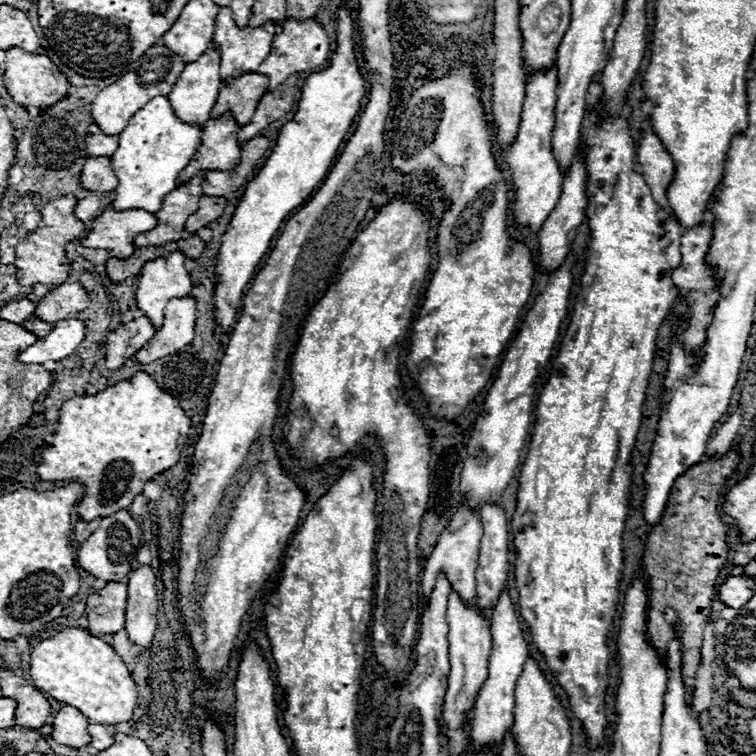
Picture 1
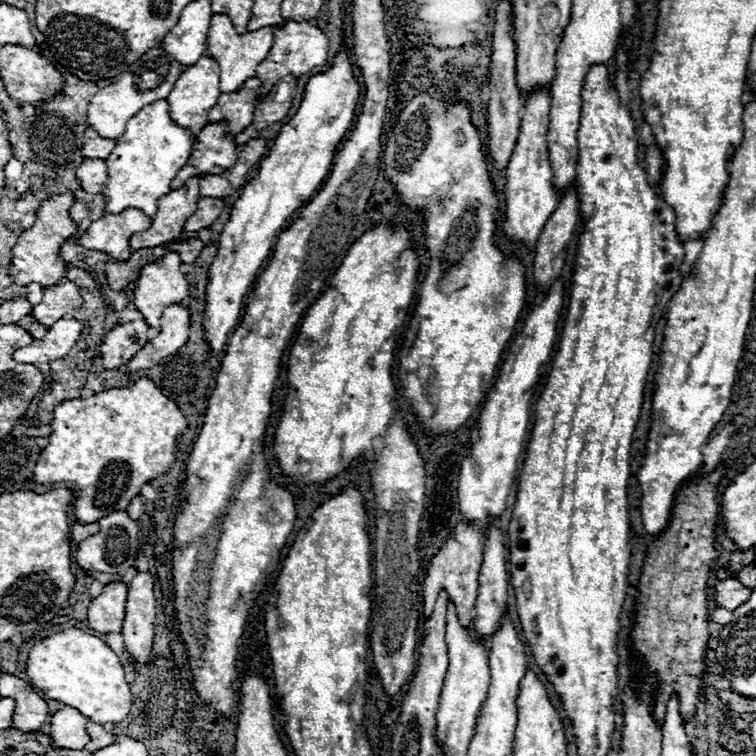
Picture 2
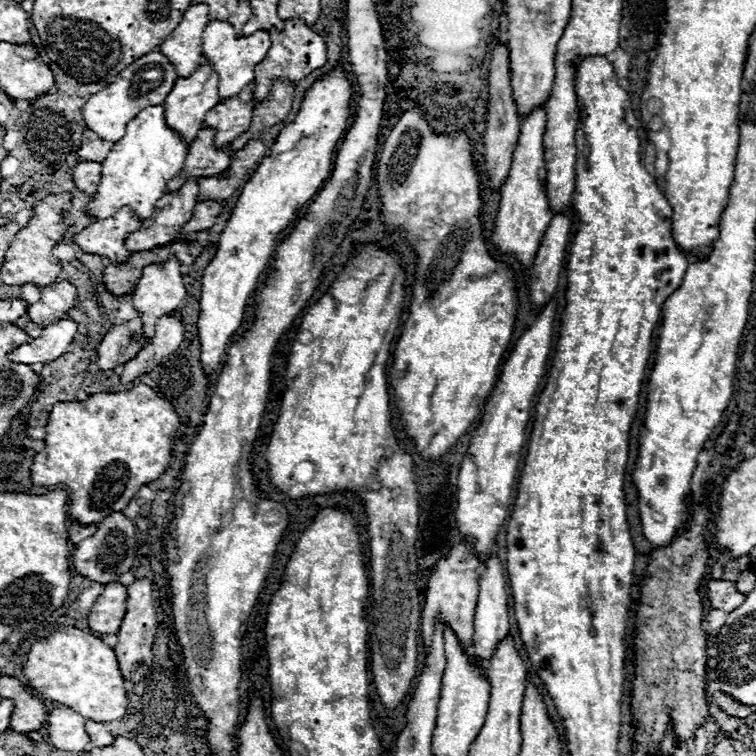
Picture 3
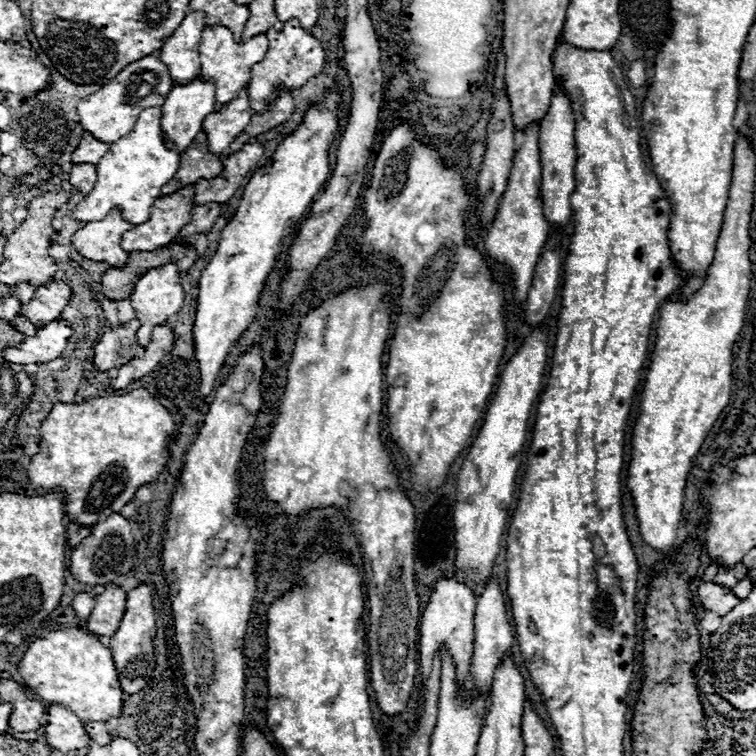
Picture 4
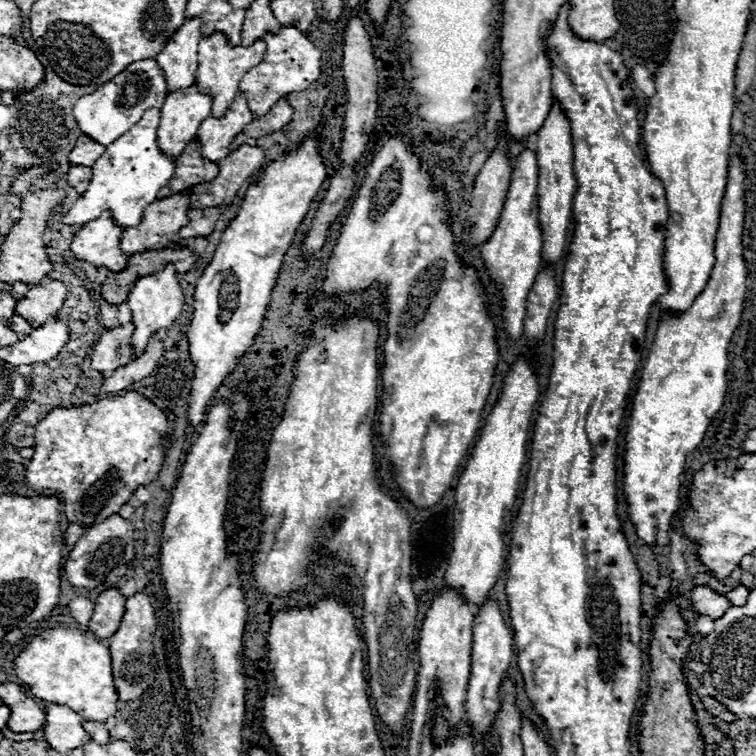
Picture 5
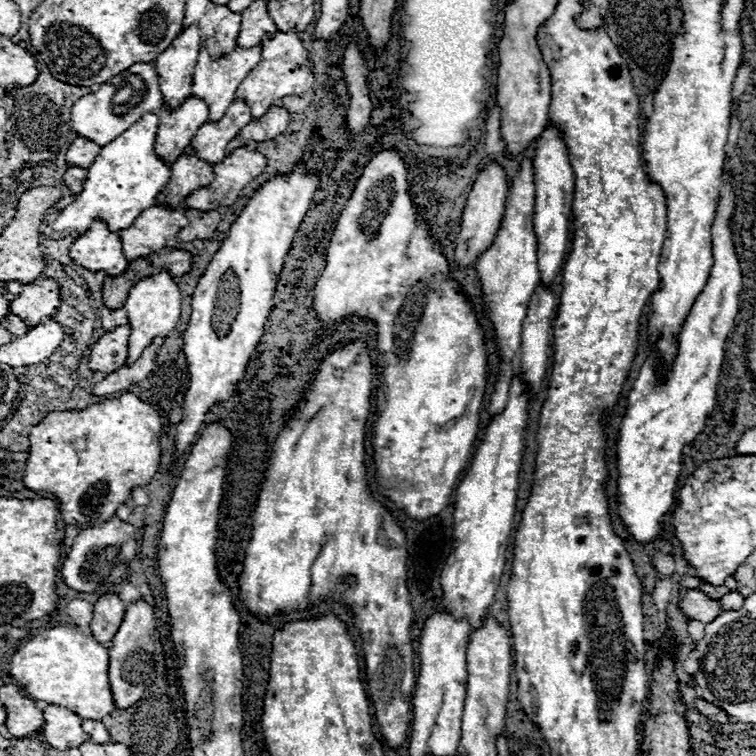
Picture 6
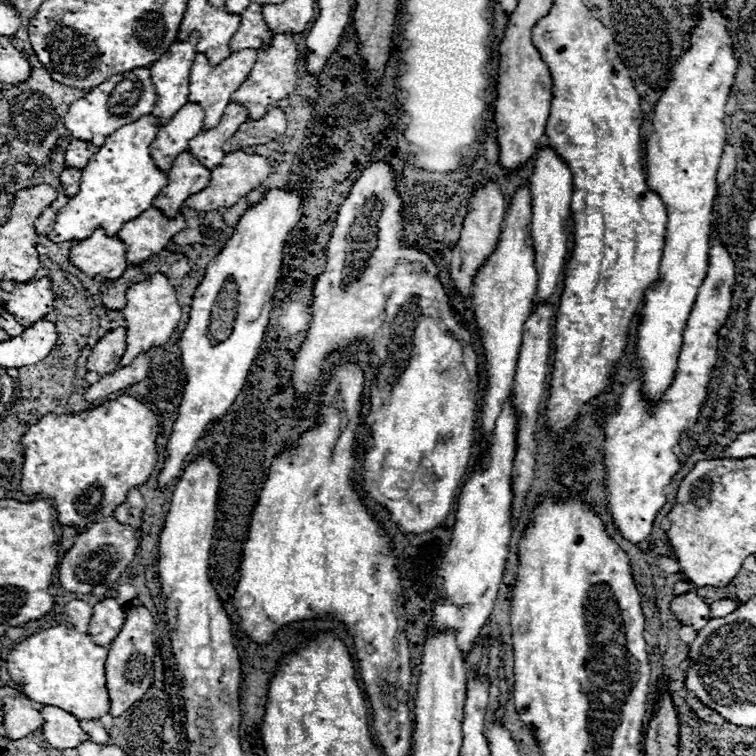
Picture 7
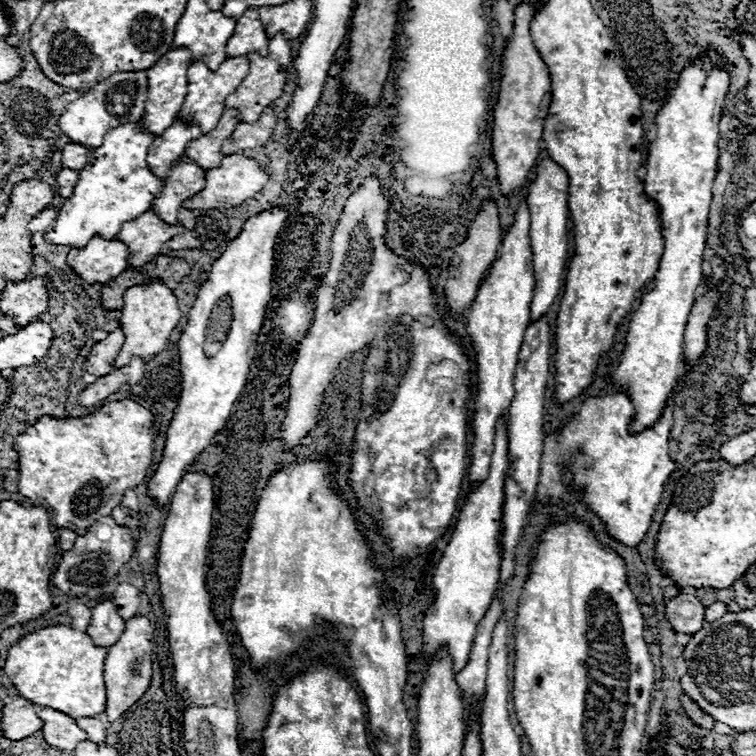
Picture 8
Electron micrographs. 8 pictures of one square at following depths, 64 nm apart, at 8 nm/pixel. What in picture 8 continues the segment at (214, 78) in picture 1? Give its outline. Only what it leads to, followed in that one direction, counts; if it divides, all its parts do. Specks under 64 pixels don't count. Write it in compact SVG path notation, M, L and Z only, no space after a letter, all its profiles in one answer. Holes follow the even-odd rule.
M180 118L172 128L166 128L148 148L148 166L160 178L166 178L174 162L184 154L184 148L190 140L200 136L200 128L196 124L184 124Z

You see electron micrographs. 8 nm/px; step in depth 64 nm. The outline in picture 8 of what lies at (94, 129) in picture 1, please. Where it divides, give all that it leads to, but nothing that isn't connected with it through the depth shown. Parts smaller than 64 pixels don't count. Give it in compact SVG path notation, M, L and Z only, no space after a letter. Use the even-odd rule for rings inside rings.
M70 142L62 150L62 164L66 168L72 168L72 170L82 170L86 166L90 154L92 154L92 148L82 146L82 144L76 144L76 142Z

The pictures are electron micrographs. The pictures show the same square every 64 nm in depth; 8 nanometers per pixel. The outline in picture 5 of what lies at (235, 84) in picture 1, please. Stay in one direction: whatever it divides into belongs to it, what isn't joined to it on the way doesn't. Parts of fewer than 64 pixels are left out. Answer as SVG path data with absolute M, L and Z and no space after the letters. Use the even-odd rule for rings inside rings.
M240 92L240 96L236 96L236 100L228 106L228 112L224 116L220 116L220 118L208 116L208 120L204 120L204 124L200 124L198 140L202 144L202 154L214 162L226 158L230 154L228 146L230 146L232 138L236 134L240 134L242 128L252 122L252 118L254 116L248 108L248 100Z

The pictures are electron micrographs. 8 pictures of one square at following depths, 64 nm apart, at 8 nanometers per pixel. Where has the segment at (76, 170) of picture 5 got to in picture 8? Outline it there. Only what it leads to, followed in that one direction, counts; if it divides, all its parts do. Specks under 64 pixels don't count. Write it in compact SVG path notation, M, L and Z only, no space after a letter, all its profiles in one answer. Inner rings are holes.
M62 168L56 178L58 180L58 194L62 198L70 198L74 194L74 186L76 186L78 178L80 178L80 172L70 170L70 168Z

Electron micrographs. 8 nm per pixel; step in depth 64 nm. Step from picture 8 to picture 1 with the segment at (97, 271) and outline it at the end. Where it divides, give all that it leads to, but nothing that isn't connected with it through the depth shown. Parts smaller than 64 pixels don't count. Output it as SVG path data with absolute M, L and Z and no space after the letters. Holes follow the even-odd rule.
M110 204L92 222L92 228L90 228L88 236L82 238L82 246L86 246L86 248L106 248L106 250L110 250L110 254L114 258L128 258L136 250L136 246L134 246L136 234L156 228L156 224L158 224L158 220L156 220L156 214L152 214L152 212L144 212L144 210L114 210L112 204Z

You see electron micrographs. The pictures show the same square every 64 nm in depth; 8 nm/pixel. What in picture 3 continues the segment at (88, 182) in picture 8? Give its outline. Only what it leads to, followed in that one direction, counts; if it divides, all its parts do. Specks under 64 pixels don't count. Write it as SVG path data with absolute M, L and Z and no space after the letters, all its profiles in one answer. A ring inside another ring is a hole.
M164 104L142 108L140 114L128 122L126 134L114 142L114 148L108 152L102 162L102 180L94 194L94 200L88 204L88 212L98 220L114 216L120 208L132 208L140 218L150 218L158 198L166 194L166 184L180 174L188 154L188 144L166 124Z

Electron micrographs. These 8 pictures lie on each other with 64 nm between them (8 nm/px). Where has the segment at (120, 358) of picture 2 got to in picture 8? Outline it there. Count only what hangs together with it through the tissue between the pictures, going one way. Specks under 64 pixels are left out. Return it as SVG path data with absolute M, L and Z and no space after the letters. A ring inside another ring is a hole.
M118 328L118 330L110 332L104 340L94 344L92 352L86 358L84 370L94 376L110 374L114 370L114 360L116 360L122 346L124 346L124 332Z

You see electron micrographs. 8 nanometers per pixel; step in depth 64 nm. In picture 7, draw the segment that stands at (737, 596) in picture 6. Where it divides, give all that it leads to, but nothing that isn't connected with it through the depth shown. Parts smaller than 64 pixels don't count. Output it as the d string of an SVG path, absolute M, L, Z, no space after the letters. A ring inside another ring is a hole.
M722 598L722 600L714 602L710 608L712 608L712 616L716 618L716 616L726 616L726 614L734 612L738 606L740 606L740 602L738 602L738 600L732 600L732 598Z

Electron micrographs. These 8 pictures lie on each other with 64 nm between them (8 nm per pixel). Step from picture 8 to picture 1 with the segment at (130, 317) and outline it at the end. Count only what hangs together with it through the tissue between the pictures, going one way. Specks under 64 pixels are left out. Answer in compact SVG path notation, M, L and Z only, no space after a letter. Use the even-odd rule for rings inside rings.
M172 252L170 256L146 262L140 272L136 304L156 328L162 326L168 300L186 296L192 290L192 280L184 268L184 262L186 256L182 252Z

